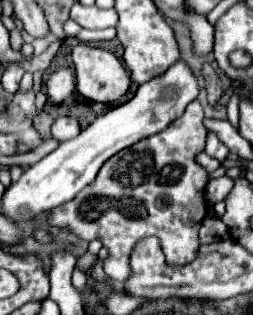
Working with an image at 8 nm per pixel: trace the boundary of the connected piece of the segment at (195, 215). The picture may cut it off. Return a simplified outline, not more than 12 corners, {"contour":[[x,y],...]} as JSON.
{"contour":[[204,110],[116,152],[48,224],[109,250],[192,262],[206,216]]}

